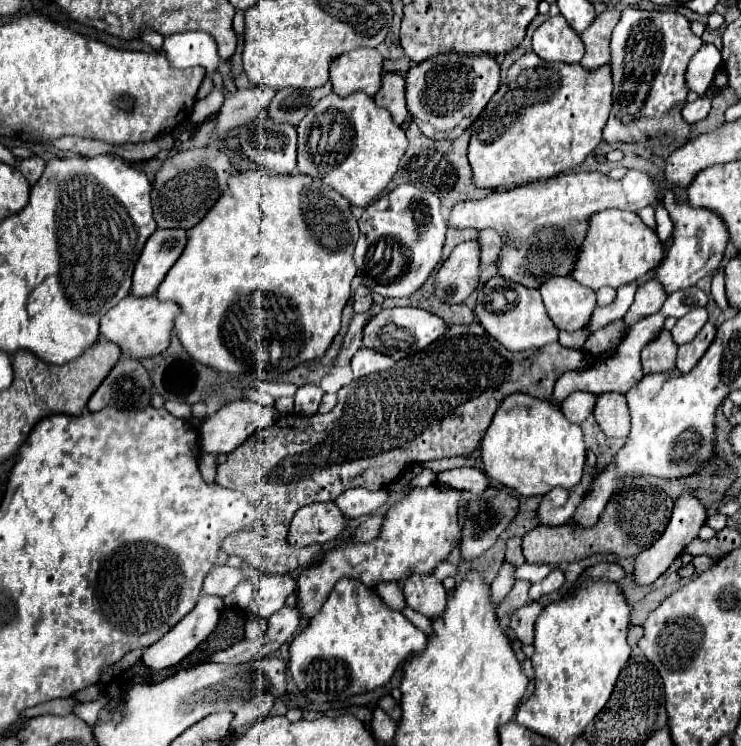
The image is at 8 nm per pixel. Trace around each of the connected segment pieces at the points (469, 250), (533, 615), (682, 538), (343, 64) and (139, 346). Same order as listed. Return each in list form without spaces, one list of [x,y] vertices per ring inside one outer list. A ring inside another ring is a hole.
[[[477,241],[457,245],[435,277],[437,297],[447,303],[463,303],[479,285],[479,263]]]
[[[531,603],[531,605],[523,605],[519,607],[509,619],[509,627],[515,631],[517,639],[521,643],[533,643],[533,625],[541,613],[541,605],[539,603]]]
[[[693,489],[683,491],[679,495],[679,499],[675,501],[673,515],[671,515],[671,521],[669,521],[663,537],[653,547],[645,549],[641,555],[635,557],[635,569],[633,569],[631,579],[635,579],[639,585],[647,585],[647,583],[653,583],[657,577],[661,577],[665,573],[665,569],[675,561],[675,557],[699,535],[699,529],[705,525],[705,521],[707,521],[707,507],[703,505],[703,501],[695,495]]]
[[[355,49],[339,55],[331,63],[329,77],[333,81],[333,91],[341,97],[353,91],[365,91],[375,95],[381,87],[383,55],[377,49]]]
[[[127,295],[107,315],[101,317],[101,337],[117,343],[121,351],[125,355],[131,355],[133,359],[153,357],[163,353],[169,347],[173,321],[179,313],[181,313],[181,307],[173,301],[159,301],[155,295],[149,295],[149,297]]]

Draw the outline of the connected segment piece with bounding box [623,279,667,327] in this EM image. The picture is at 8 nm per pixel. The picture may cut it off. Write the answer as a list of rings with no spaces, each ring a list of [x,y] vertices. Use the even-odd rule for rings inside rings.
[[[651,279],[651,281],[643,283],[637,289],[637,295],[635,295],[633,305],[629,307],[627,315],[623,317],[625,323],[627,323],[627,327],[631,327],[633,323],[641,321],[647,315],[657,313],[661,309],[661,305],[665,303],[665,299],[667,299],[667,293],[665,293],[663,285],[657,279]]]

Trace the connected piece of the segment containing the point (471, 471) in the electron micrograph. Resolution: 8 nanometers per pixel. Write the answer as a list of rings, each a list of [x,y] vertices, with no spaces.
[[[459,467],[459,469],[449,469],[437,475],[437,481],[447,483],[453,489],[459,491],[471,491],[475,495],[481,495],[487,487],[487,479],[481,469],[477,467]]]

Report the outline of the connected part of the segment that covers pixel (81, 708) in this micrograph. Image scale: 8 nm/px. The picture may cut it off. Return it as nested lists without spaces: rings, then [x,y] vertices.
[[[89,701],[89,703],[75,703],[73,713],[83,719],[87,725],[93,727],[93,723],[97,723],[97,715],[101,711],[101,703],[99,701]]]

